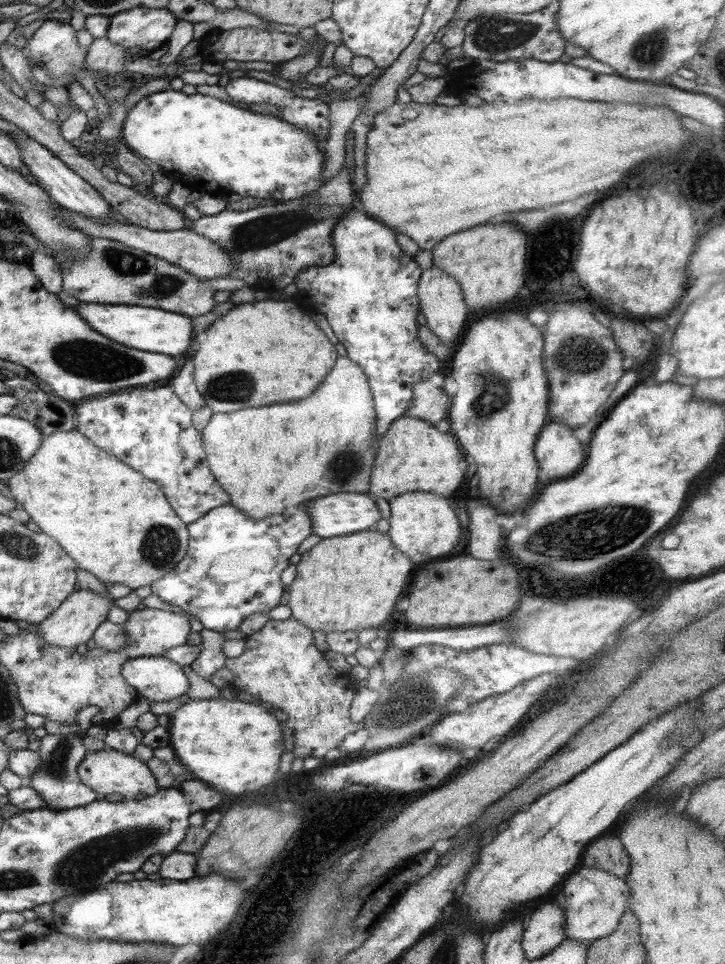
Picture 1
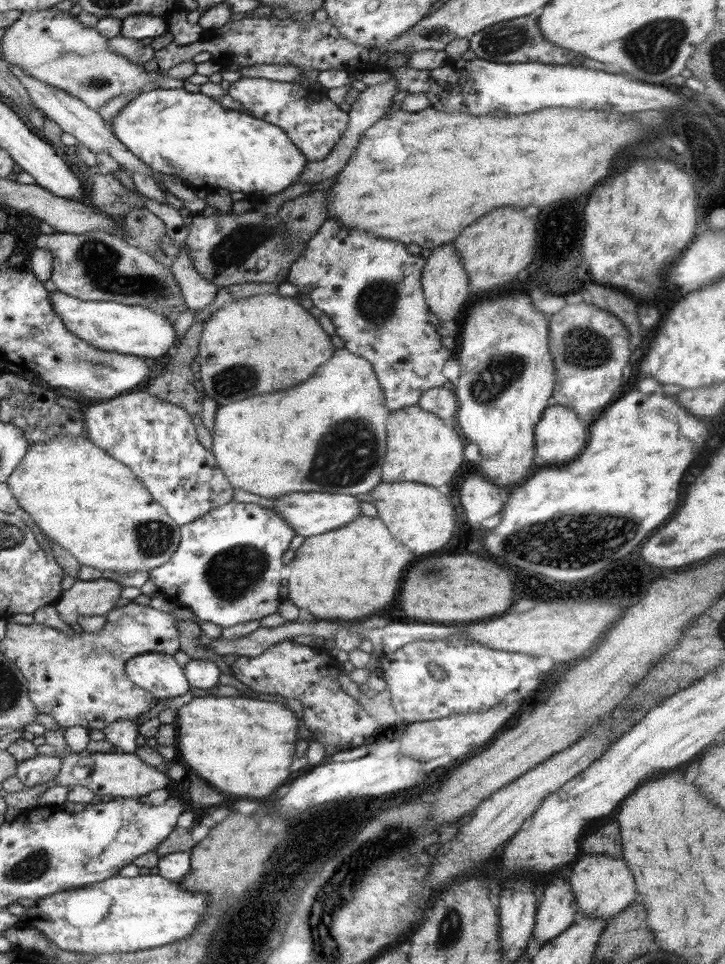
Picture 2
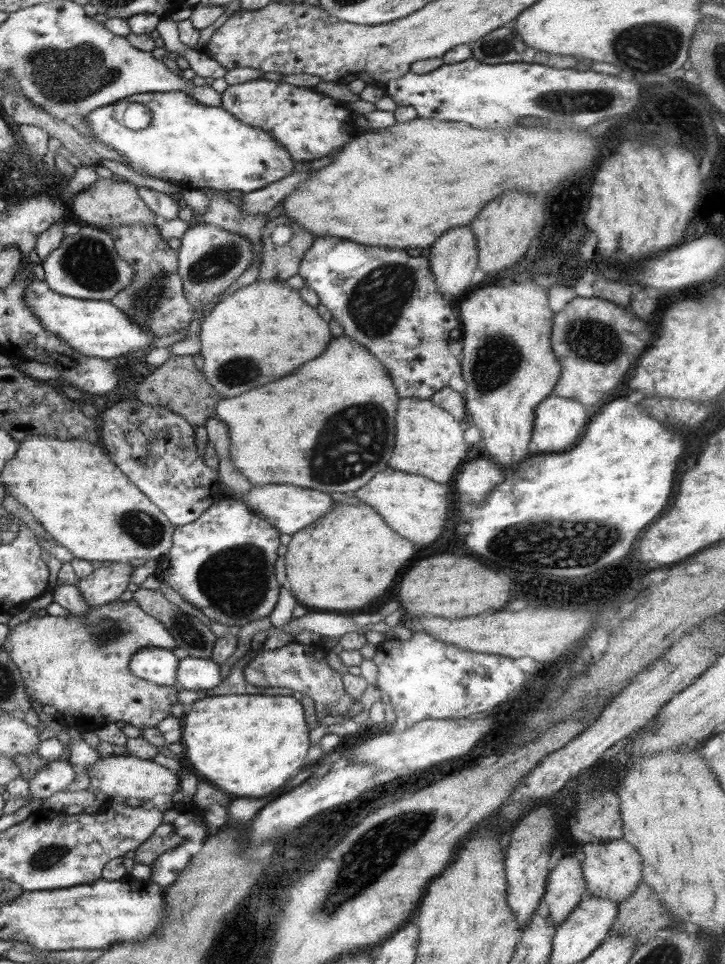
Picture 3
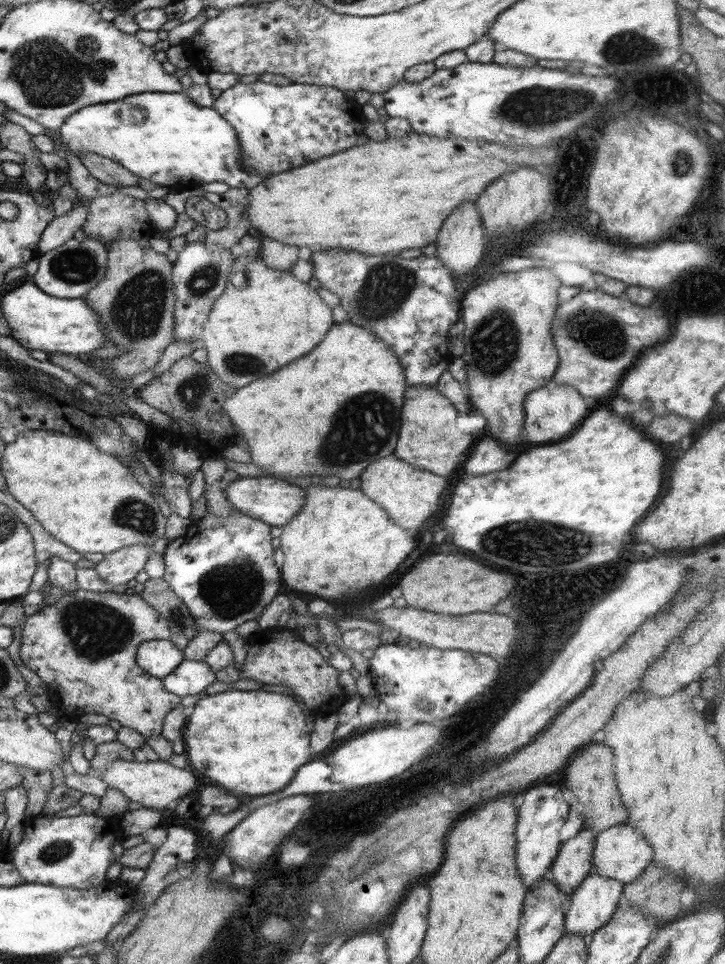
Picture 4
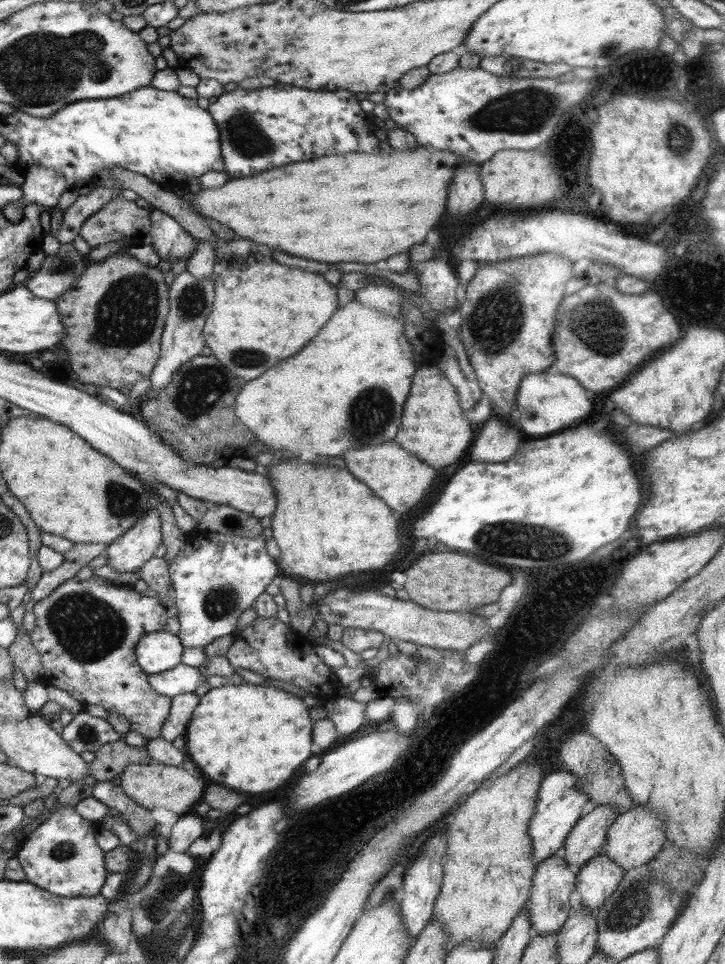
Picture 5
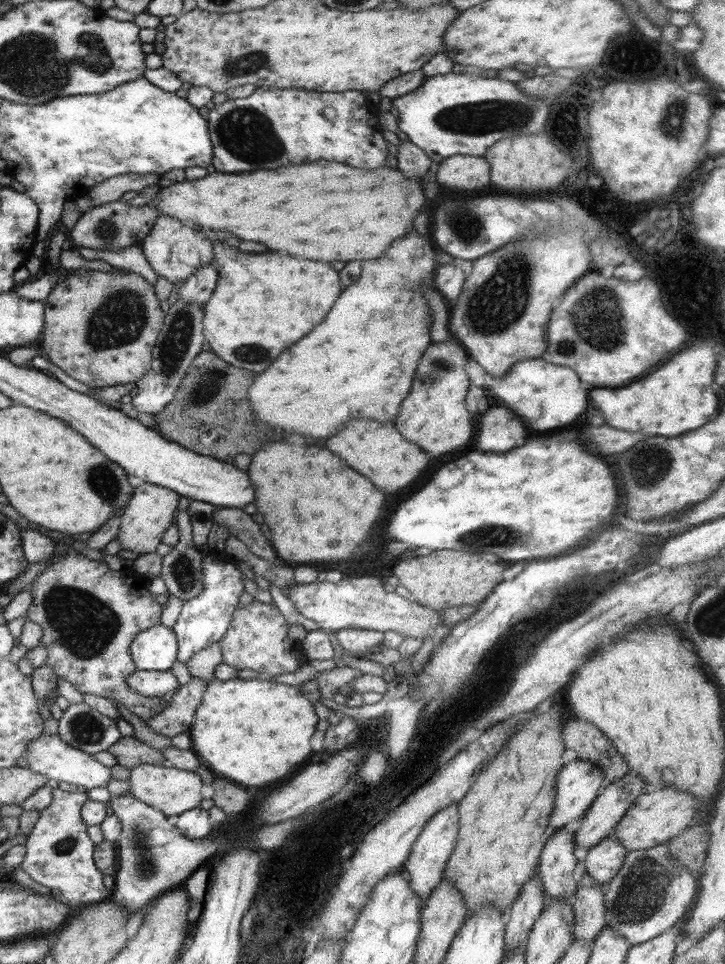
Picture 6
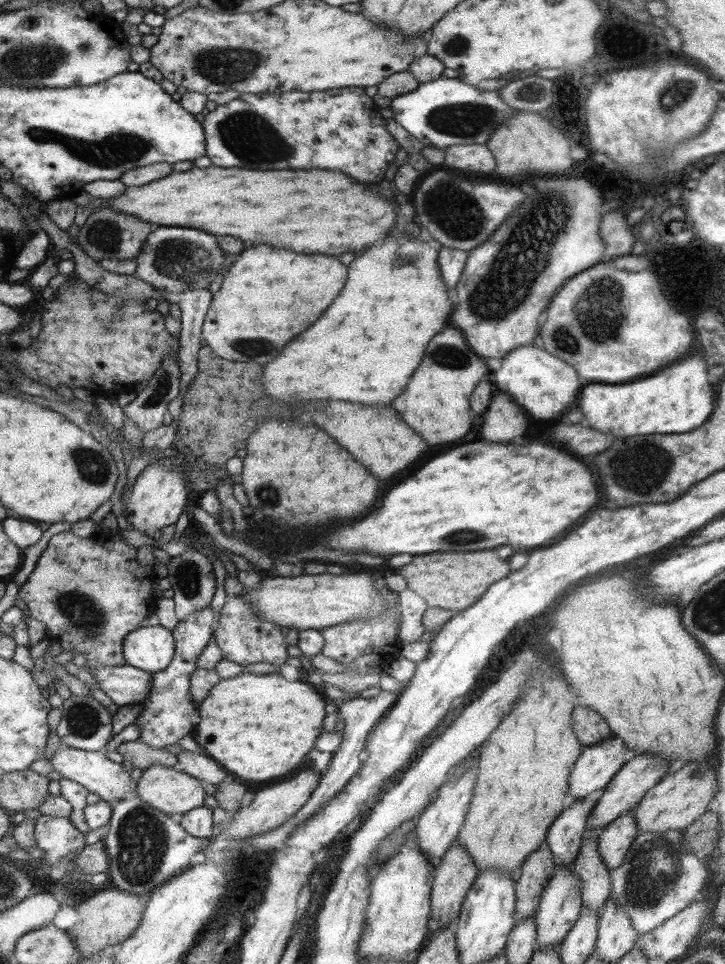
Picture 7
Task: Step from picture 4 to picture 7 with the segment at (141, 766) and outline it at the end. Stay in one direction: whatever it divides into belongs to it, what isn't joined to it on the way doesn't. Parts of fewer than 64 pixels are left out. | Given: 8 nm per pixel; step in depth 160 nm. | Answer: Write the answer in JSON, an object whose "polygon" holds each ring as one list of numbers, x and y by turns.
{"polygon":[[155,764,143,770,137,780,136,793,144,802,166,814,184,815,204,807,205,784,182,770]]}

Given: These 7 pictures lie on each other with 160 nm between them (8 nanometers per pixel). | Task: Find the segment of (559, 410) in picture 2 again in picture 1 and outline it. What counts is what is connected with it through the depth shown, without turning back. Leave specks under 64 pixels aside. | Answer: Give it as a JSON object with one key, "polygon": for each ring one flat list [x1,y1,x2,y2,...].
{"polygon":[[549,420,540,429,534,445,534,450,536,460,539,462,541,484,542,480,548,480,548,482,544,482,545,484,548,484,549,482,552,482,552,480,568,478,568,476,570,476,570,472,572,472,572,474,576,474,576,472,582,468,582,464,584,464,585,458,587,457,587,454,584,454,582,444,580,444,580,432,570,428,567,424,562,424,552,420]]}

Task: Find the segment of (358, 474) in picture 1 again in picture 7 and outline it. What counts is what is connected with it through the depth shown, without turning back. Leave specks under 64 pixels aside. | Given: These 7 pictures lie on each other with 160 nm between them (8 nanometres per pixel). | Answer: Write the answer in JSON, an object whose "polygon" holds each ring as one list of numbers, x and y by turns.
{"polygon":[[388,236,382,240,382,244,378,246,372,246,368,252,364,252,362,256,358,256,350,266,348,266,348,282,346,286,342,288,340,296,328,306,328,310,318,318,318,322,314,322,306,332,302,332,300,336,296,336,282,352,280,356,276,356,272,362,266,364,266,370,263,369,263,378,261,377,261,385,266,394,272,394,276,400,282,400,286,404,290,402,304,402,304,400,328,400,328,398,334,398,334,400,348,400,348,402,360,402,360,404,382,404,388,405,402,390,404,386,408,384,412,373,420,366,422,362,422,356,424,356,424,350,428,346,428,342,432,340,432,336,436,332,440,332,448,323,448,316,452,312,452,302,448,300,448,286,444,284,442,280,442,274,440,274,439,264,436,264,437,254,439,252,430,246,430,244,418,240,415,236]]}

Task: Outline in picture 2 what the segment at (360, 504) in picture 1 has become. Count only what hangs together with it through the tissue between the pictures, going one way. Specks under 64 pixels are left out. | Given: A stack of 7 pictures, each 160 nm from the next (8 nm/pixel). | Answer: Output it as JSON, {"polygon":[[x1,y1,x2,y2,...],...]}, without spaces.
{"polygon":[[293,492,274,501,274,509,298,536,318,536,332,529,342,528,352,522,360,512,360,503,354,495,332,494,330,492]]}

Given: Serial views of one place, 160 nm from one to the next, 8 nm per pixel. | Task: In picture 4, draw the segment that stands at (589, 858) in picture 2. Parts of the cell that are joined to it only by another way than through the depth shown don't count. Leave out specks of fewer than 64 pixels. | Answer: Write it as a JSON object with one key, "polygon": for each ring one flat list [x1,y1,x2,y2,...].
{"polygon":[[630,823,619,824,602,832,596,833,593,850,593,872,602,876,619,880,622,884,631,883,644,872,644,868,652,862,654,852,650,842,640,834,638,828,634,828]]}

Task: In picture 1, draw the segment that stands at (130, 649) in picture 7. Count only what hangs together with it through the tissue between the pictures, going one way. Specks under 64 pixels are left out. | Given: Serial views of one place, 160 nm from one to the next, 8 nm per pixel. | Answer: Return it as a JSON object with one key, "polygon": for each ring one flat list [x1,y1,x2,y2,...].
{"polygon":[[164,655,127,660,121,674,137,694,153,702,166,702,186,695,190,688,183,666]]}

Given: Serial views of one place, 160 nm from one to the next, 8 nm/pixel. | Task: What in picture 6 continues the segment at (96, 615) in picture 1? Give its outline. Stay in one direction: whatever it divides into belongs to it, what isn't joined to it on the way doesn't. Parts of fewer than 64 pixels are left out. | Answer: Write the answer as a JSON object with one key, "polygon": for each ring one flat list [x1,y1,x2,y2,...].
{"polygon":[[149,482,133,487,132,496,123,508,121,525,116,538,120,541,120,550,132,551,138,554,138,557,156,553,167,528,175,522,179,497,175,490]]}

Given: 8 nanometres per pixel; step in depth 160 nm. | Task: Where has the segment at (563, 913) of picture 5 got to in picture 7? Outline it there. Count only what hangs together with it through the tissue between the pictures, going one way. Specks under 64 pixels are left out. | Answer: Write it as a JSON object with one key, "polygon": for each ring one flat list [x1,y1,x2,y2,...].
{"polygon":[[575,800,550,825,545,843,552,851,557,866,574,866,573,862,582,844,582,834,586,832,586,819,593,807,588,800]]}

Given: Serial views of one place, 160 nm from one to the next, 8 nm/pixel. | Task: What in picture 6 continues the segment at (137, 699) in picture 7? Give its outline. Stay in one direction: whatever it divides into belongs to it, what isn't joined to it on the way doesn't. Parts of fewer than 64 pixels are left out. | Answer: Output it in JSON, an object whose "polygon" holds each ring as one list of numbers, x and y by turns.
{"polygon":[[136,669,126,680,126,685,140,696,163,697,172,694,178,687,171,670,164,672]]}

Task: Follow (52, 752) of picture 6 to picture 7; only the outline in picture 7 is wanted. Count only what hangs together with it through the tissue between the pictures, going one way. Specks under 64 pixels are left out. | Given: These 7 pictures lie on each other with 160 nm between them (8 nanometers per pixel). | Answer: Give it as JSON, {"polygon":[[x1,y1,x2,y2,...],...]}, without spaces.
{"polygon":[[64,743,58,747,54,756,48,759,54,770,60,772,61,776,73,780,78,784,87,788,89,792,98,794,102,801,115,802,118,801,129,792,137,790,137,780,130,775,131,771,124,769,120,763,113,762,105,755,105,751,87,751,68,747]]}

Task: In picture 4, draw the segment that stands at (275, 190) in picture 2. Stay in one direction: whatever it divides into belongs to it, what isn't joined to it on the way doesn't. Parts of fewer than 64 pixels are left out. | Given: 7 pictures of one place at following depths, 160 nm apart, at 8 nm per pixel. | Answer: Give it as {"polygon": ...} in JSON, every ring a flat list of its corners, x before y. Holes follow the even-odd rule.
{"polygon":[[144,92,144,94,126,96,123,100,116,100,104,104,88,105,74,112,61,124,58,130,60,144,54,141,54,154,65,158,65,150,78,157,81,152,92,152,120,163,124,168,133,172,139,178,146,178,157,185,171,189,187,189,200,187,206,182,225,182,232,188,254,188,262,182,262,176,252,176,240,168,241,146,236,131,216,109,204,108,194,104,186,94,178,92],[130,108,141,108,145,112,142,122,130,122,128,112]]}

